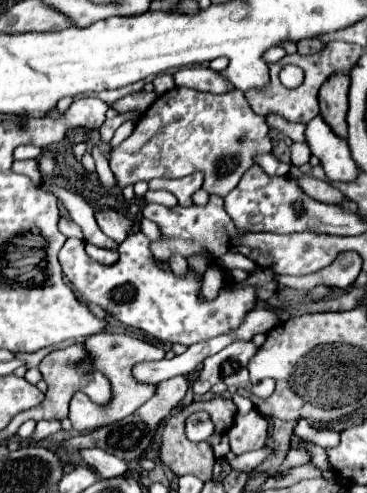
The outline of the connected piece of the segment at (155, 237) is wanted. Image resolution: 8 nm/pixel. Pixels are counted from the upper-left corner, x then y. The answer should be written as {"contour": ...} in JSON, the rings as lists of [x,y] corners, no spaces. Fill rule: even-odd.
{"contour":[[[142,219],[140,229],[142,229],[142,233],[144,233],[146,237],[150,237],[152,241],[162,241],[162,239],[164,239],[164,235],[162,235],[160,229],[158,229],[158,225],[154,225],[154,223],[148,221],[148,219]]]}

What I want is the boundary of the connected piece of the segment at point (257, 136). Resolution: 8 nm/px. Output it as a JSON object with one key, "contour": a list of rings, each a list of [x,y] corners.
{"contour":[[[174,87],[172,91],[160,95],[150,107],[150,111],[144,111],[140,115],[134,133],[122,145],[110,151],[110,169],[114,171],[120,187],[134,185],[138,181],[150,181],[154,177],[176,179],[176,177],[202,171],[206,191],[210,195],[224,197],[238,185],[240,177],[254,165],[254,155],[268,153],[270,149],[272,143],[268,139],[266,119],[252,111],[242,91],[234,89],[222,95],[214,95],[206,91],[194,91],[188,87]]]}

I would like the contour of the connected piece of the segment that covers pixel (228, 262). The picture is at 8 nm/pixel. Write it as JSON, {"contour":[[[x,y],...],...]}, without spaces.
{"contour":[[[224,253],[222,255],[224,257],[224,261],[222,261],[222,267],[224,269],[246,269],[246,271],[254,271],[256,269],[256,265],[250,261],[250,259],[246,259],[246,255],[234,255],[234,253]]]}

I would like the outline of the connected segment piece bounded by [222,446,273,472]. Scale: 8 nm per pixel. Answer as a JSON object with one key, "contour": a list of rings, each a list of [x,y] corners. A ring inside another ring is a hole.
{"contour":[[[265,446],[260,450],[244,453],[234,459],[228,459],[226,457],[222,459],[226,459],[233,470],[252,472],[272,453],[273,450]]]}

